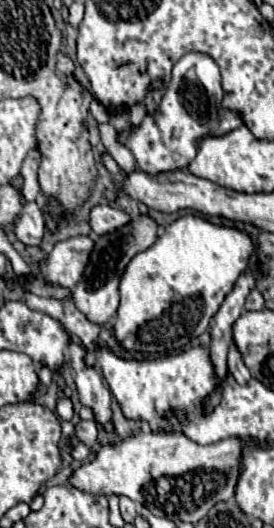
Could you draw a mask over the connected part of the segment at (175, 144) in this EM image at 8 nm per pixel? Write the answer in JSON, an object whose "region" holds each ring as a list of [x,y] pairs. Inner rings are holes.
{"region":[[[196,51],[186,53],[172,69],[172,81],[162,97],[158,115],[146,115],[142,125],[128,133],[128,111],[118,111],[110,115],[110,123],[118,131],[118,141],[124,143],[136,157],[136,163],[142,171],[162,173],[172,169],[184,169],[196,155],[202,137],[224,135],[242,125],[240,115],[220,107],[222,87],[220,87],[220,69],[210,59]]]}

